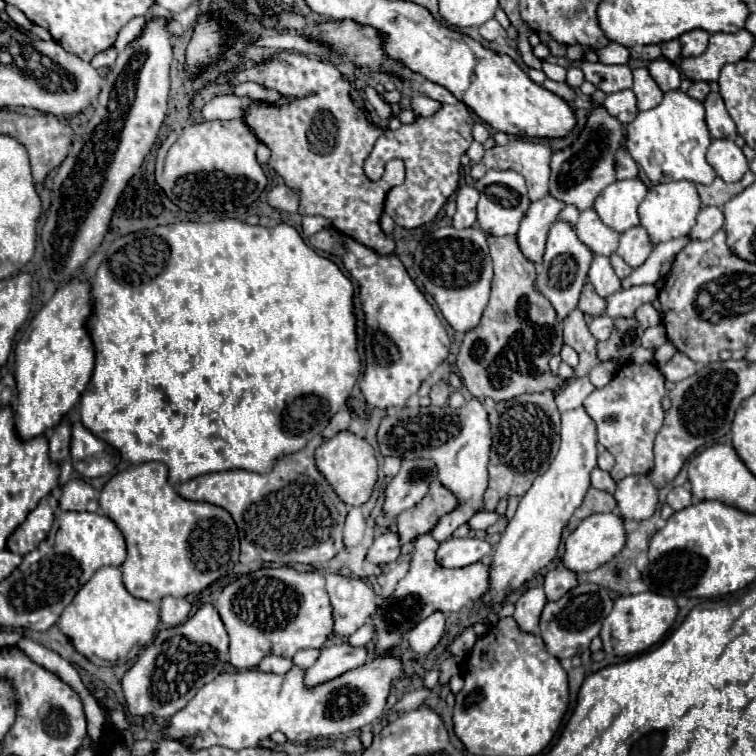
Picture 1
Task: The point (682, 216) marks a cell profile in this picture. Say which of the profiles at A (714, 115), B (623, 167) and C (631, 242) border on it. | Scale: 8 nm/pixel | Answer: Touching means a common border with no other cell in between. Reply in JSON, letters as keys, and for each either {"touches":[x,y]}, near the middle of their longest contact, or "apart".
{"A":"apart","B":"apart","C":{"touches":[648,233]}}

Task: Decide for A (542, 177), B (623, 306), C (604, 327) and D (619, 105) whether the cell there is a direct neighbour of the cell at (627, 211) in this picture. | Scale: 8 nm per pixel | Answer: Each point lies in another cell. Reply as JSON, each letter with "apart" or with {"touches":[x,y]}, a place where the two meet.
{"A":"apart","B":"apart","C":"apart","D":"apart"}

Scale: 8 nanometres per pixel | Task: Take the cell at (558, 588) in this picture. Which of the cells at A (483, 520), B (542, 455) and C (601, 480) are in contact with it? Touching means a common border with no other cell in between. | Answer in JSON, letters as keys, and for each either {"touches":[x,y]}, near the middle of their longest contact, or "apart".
{"A":"apart","B":"apart","C":"apart"}

